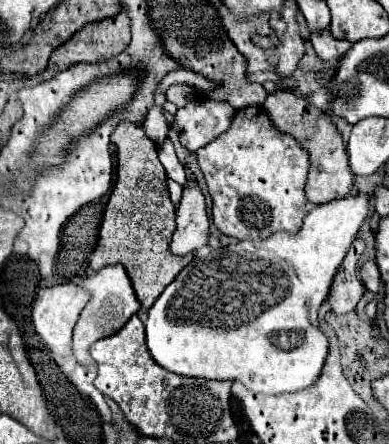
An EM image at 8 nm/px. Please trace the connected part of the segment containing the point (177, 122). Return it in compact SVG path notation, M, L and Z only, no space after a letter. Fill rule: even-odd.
M194 100L178 108L170 128L188 152L196 152L228 130L234 112L236 110L226 102Z

